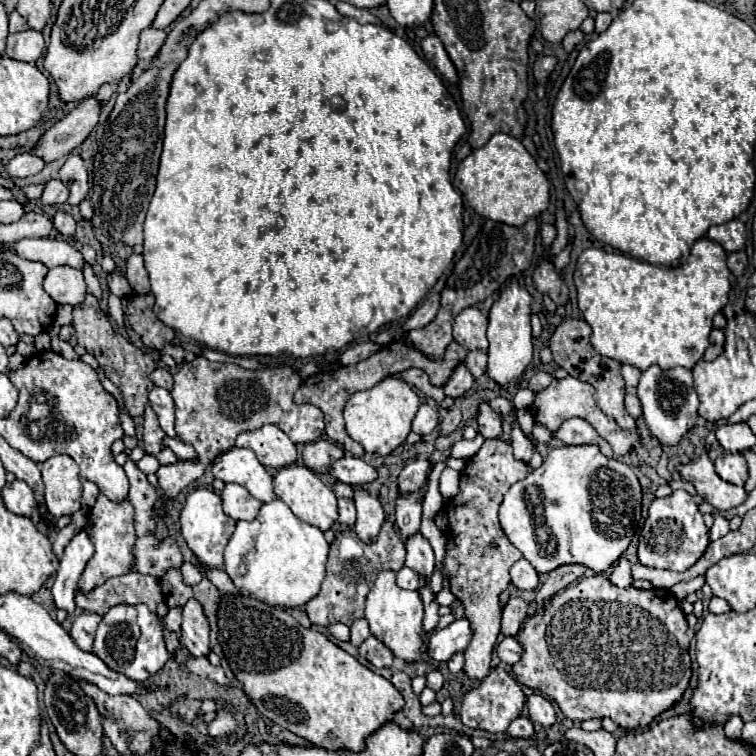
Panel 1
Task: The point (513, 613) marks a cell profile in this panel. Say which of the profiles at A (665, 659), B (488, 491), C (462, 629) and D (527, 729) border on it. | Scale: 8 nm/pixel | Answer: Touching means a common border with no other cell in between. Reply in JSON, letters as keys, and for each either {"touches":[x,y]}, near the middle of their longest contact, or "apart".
{"A":{"touches":[521,627]},"B":{"touches":[500,619]},"C":"apart","D":"apart"}

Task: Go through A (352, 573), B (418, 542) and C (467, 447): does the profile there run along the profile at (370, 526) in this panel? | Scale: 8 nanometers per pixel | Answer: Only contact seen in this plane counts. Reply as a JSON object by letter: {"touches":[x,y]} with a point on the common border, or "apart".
{"A":{"touches":[366,541]},"B":"apart","C":"apart"}

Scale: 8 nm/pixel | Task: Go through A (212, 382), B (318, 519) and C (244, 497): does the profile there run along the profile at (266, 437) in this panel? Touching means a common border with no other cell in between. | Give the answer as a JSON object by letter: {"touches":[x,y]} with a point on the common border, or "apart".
{"A":{"touches":[273,425]},"B":{"touches":[284,465]},"C":"apart"}

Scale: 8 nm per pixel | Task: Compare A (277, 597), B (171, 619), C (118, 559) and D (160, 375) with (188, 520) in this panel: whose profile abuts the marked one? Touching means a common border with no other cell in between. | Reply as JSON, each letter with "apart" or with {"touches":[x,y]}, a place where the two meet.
{"A":{"touches":[227,544]},"B":"apart","C":"apart","D":"apart"}

